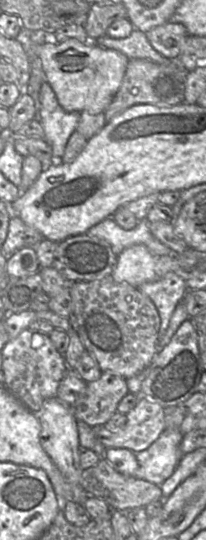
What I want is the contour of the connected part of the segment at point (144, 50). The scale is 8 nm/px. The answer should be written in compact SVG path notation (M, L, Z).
M134 29L131 35L126 38L116 39L106 35L97 39L97 45L106 48L117 50L125 54L129 60L132 59L147 59L158 64L170 64L171 59L168 59L158 53L147 39L146 33Z

